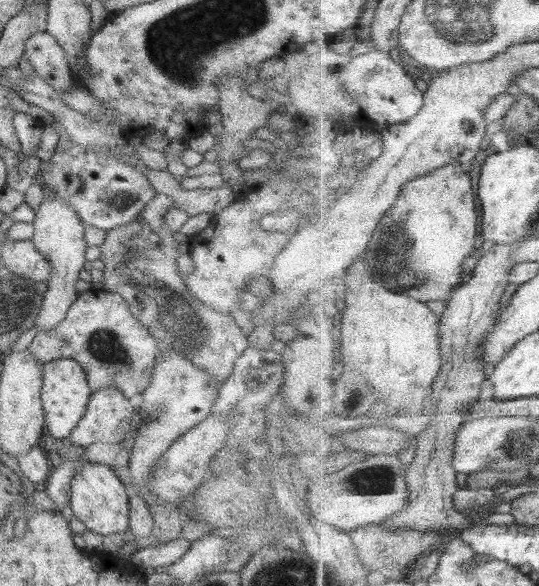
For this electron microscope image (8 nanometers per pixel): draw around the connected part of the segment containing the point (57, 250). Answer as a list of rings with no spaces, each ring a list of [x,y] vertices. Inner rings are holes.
[[[51,192],[51,194],[45,195],[35,214],[33,227],[35,228],[32,238],[33,244],[53,268],[51,277],[46,280],[49,286],[44,293],[41,311],[34,321],[34,326],[40,332],[57,327],[57,324],[66,318],[71,305],[77,300],[78,293],[75,290],[75,282],[79,279],[80,271],[89,267],[89,262],[85,258],[88,244],[83,238],[85,224],[81,222],[77,213],[68,203],[58,199],[56,193]]]

